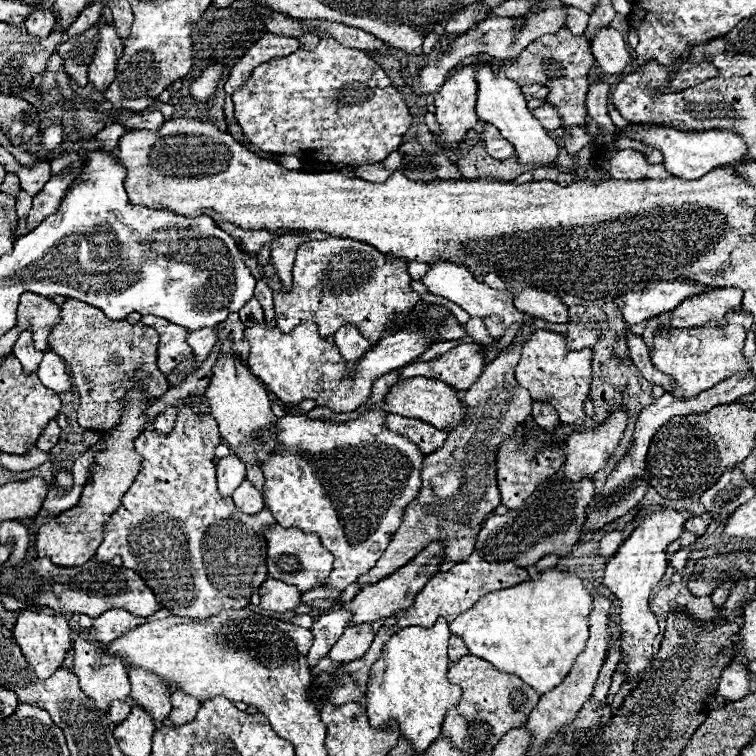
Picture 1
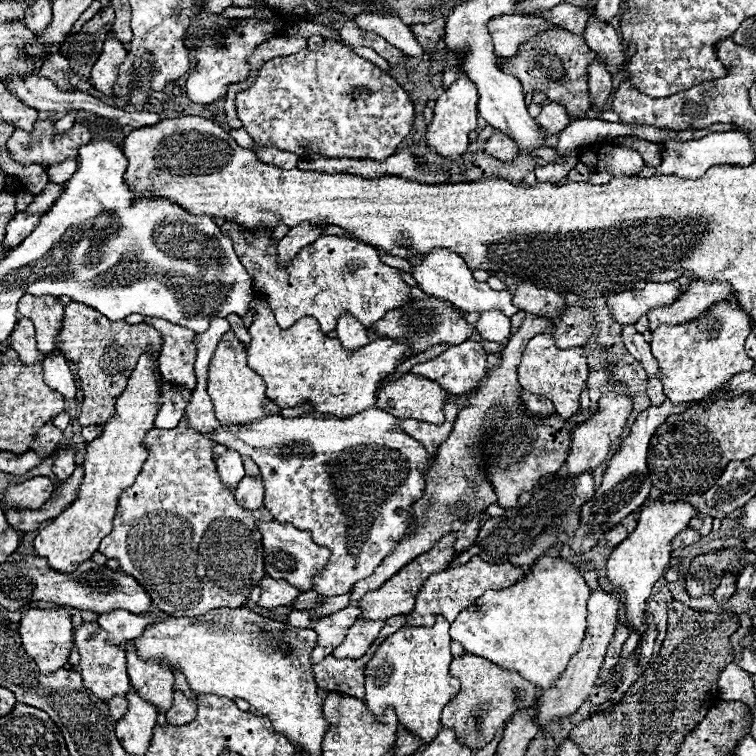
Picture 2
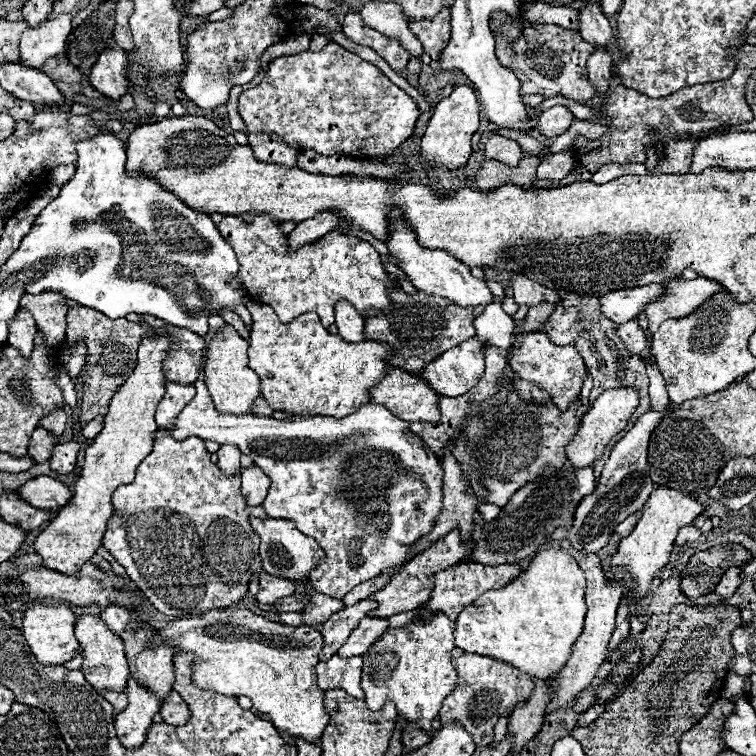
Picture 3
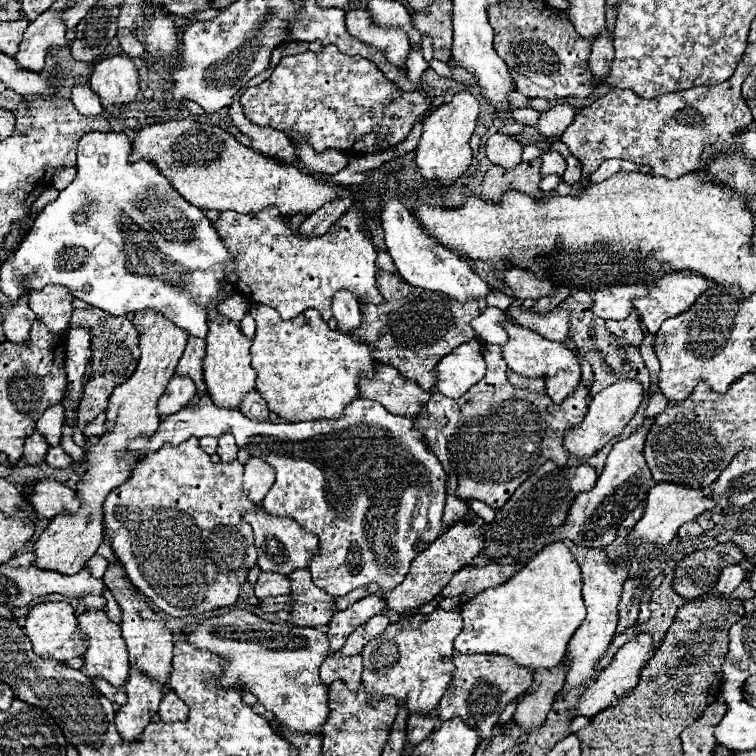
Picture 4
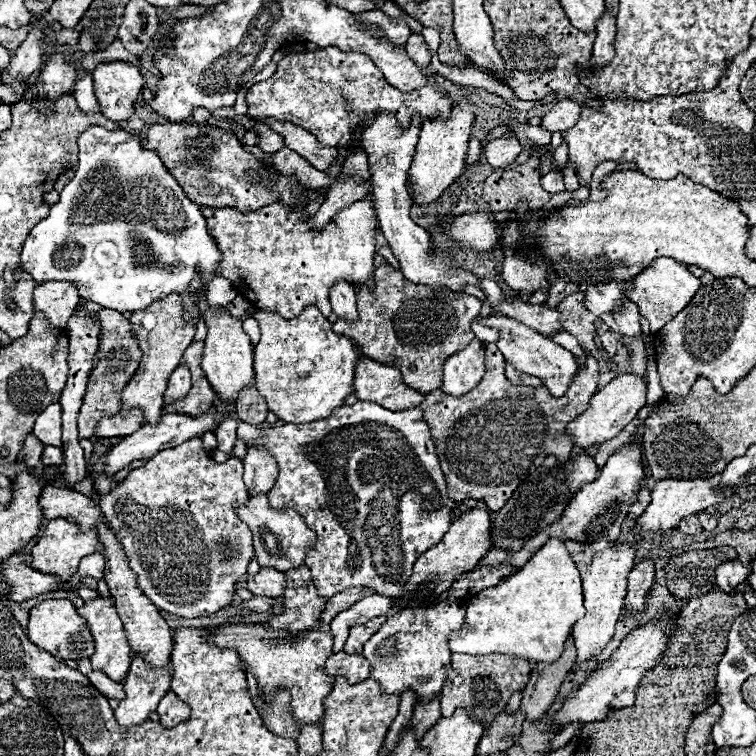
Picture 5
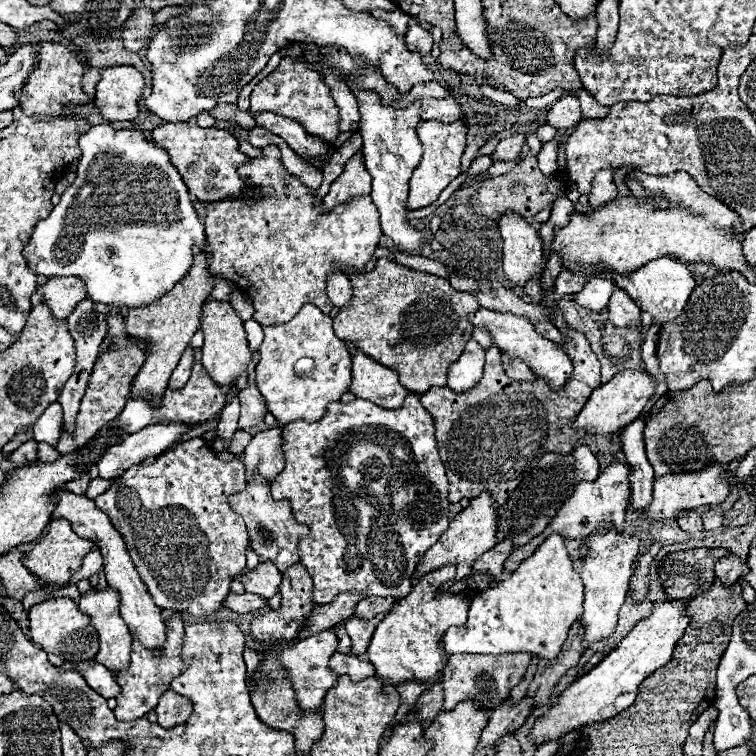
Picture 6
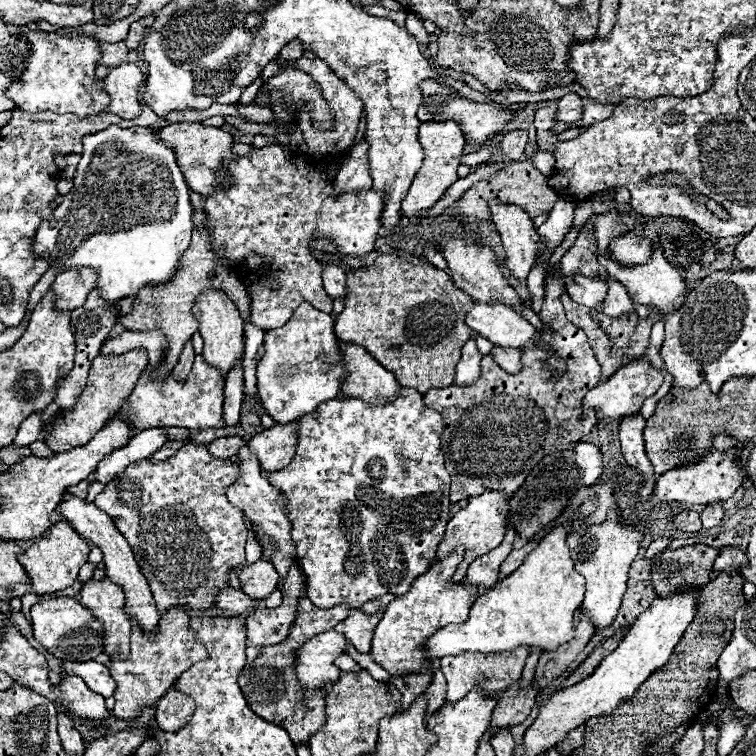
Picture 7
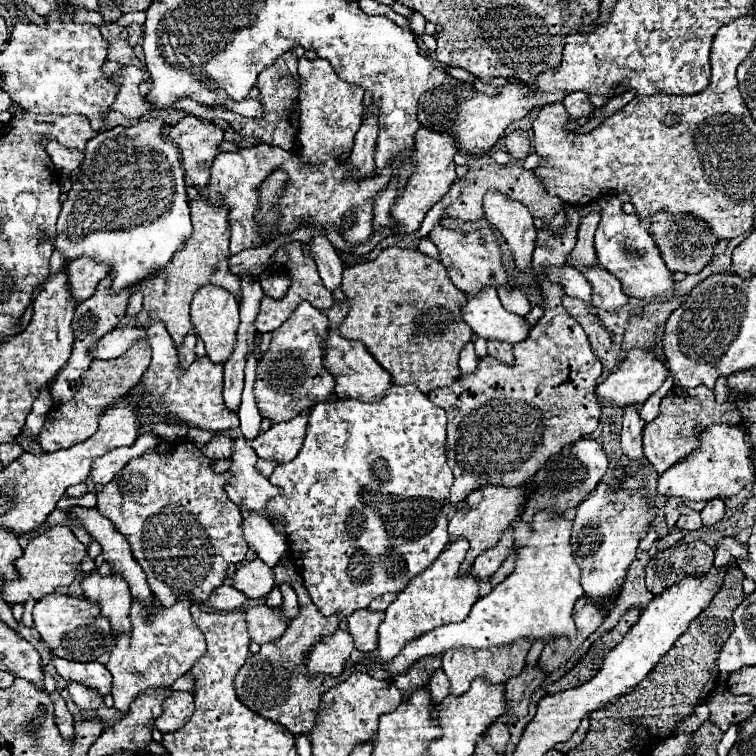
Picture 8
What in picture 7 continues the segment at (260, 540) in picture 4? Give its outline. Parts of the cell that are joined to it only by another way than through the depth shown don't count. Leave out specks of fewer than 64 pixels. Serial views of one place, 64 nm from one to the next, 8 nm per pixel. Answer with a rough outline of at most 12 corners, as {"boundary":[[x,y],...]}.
{"boundary":[[240,448],[242,476],[228,488],[256,534],[276,546],[280,576],[296,562],[292,524],[256,456]]}

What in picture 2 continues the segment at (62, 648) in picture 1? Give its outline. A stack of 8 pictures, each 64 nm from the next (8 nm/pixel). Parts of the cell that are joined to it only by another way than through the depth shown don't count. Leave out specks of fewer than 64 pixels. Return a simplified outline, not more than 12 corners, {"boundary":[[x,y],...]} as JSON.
{"boundary":[[68,608],[22,612],[18,634],[42,674],[74,646]]}

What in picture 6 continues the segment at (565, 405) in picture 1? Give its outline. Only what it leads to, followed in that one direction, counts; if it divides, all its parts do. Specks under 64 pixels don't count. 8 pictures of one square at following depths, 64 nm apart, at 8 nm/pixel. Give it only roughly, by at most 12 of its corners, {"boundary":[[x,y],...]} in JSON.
{"boundary":[[480,308],[472,326],[502,352],[524,360],[558,392],[574,370],[570,356],[528,320]]}

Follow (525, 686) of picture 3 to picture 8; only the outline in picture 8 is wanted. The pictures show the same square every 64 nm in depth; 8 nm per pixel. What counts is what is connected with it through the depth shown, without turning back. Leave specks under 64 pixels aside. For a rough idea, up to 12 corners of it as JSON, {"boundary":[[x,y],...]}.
{"boundary":[[530,646],[462,648],[442,656],[450,694],[476,676],[506,684],[522,672]]}

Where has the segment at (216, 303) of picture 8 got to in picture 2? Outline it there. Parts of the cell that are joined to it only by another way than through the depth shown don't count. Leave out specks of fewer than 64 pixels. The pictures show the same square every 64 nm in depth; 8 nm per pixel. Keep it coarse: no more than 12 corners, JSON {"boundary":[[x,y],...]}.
{"boundary":[[228,330],[208,366],[216,418],[248,424],[270,416],[264,380]]}

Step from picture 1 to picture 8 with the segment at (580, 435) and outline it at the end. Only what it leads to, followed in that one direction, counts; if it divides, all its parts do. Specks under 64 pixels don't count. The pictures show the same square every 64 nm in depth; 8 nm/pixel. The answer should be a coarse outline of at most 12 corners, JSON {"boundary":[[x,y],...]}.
{"boundary":[[632,350],[594,396],[640,406],[666,378],[652,350]]}

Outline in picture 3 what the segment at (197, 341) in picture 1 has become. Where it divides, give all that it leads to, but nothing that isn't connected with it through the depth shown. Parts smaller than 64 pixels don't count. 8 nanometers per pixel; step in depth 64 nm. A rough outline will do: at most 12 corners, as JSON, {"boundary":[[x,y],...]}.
{"boundary":[[204,384],[176,440],[236,444],[264,510],[344,598],[404,560],[442,508],[440,460],[380,404],[346,418],[216,412]]}

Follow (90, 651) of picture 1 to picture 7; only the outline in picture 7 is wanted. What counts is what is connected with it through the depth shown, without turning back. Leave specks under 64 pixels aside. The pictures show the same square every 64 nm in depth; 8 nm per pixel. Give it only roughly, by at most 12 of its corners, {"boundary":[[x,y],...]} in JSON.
{"boundary":[[90,580],[80,602],[104,624],[104,654],[128,658],[124,592]]}

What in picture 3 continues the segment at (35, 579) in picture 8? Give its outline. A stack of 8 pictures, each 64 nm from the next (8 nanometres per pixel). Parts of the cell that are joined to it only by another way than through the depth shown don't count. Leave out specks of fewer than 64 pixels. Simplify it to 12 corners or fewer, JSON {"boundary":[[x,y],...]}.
{"boundary":[[154,336],[84,452],[70,504],[34,542],[44,566],[76,574],[102,546],[112,492],[152,452],[172,338]]}

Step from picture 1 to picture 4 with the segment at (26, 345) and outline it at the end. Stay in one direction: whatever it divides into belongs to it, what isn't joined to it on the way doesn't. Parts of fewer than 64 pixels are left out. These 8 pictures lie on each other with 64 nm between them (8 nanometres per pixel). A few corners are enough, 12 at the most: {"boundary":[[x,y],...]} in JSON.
{"boundary":[[28,292],[4,314],[6,340],[26,344],[36,316]]}

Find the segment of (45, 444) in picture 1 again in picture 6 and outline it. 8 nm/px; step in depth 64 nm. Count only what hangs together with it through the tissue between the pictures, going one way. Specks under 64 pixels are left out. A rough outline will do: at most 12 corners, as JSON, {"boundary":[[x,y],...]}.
{"boundary":[[24,442],[8,458],[26,466],[38,460],[36,442]]}

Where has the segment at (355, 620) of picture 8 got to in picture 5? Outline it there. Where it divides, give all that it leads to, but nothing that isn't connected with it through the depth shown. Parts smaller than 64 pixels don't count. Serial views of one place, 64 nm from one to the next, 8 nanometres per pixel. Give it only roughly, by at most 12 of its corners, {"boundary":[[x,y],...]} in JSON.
{"boundary":[[386,616],[350,628],[344,652],[362,654],[362,646],[380,630]]}

